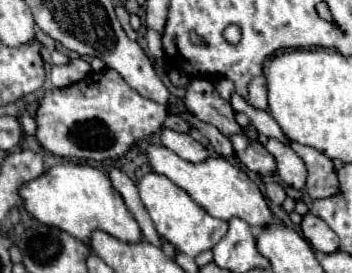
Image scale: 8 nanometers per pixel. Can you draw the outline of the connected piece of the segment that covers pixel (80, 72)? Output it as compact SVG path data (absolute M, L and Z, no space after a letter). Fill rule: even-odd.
M74 58L74 60L70 60L70 64L52 66L50 80L52 80L54 86L64 88L64 86L70 86L74 82L84 80L86 74L90 74L90 64L86 60L82 60L82 58Z

